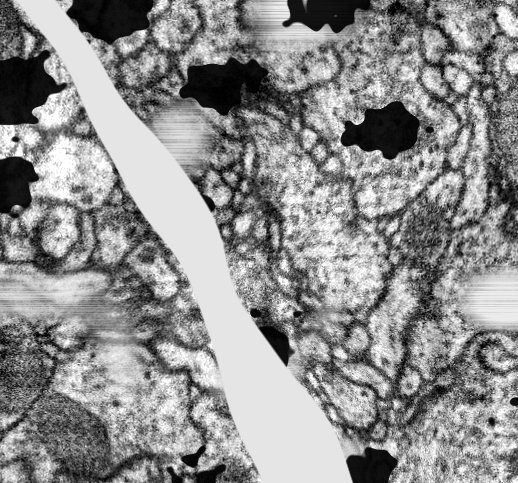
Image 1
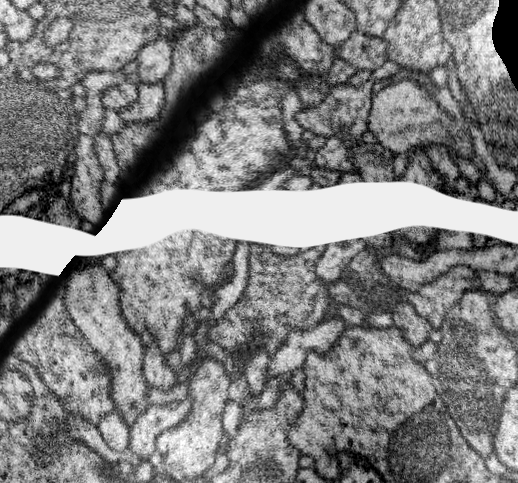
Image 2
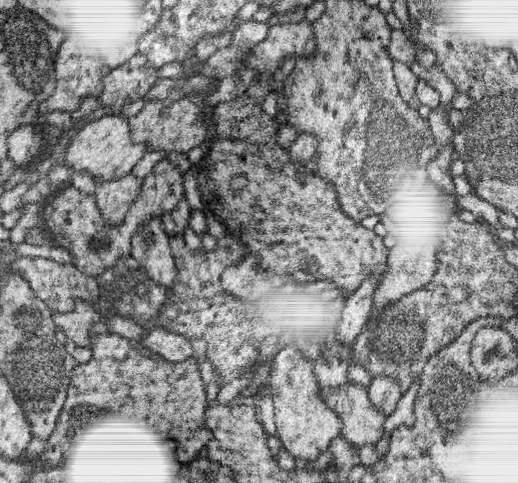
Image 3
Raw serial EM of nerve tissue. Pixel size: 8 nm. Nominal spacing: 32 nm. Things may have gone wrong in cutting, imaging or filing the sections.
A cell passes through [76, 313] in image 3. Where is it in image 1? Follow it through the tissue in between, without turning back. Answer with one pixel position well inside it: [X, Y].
[66, 334]

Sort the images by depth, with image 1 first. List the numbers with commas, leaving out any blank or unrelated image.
1, 2, 3

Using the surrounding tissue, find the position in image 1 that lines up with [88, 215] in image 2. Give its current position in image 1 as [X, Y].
[466, 217]

